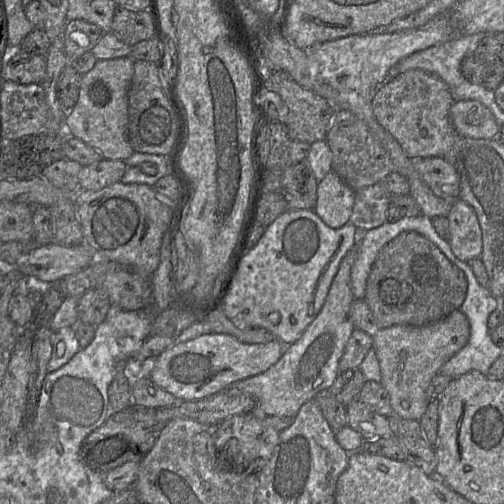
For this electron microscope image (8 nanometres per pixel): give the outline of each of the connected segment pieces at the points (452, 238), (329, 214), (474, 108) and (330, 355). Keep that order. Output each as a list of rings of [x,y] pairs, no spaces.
[[[457,199],[447,219],[449,244],[456,258],[463,262],[479,258],[482,252],[482,233],[474,209],[465,201]]]
[[[330,171],[318,182],[314,212],[330,228],[338,229],[349,222],[355,190],[335,172]]]
[[[475,100],[454,101],[450,120],[460,135],[474,139],[497,139],[499,126],[491,111]]]
[[[357,228],[355,245],[342,259],[323,307],[316,318],[309,324],[302,336],[294,343],[285,345],[281,358],[266,371],[236,381],[228,387],[236,387],[250,394],[256,401],[251,413],[263,424],[278,432],[289,427],[301,406],[324,389],[329,389],[338,376],[338,364],[345,346],[354,330],[350,317],[350,306],[354,300],[351,291],[351,268],[357,258],[359,245],[367,230]]]

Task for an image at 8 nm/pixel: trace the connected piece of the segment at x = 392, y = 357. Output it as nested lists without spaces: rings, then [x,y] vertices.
[[[459,309],[439,321],[420,326],[394,325],[379,329],[373,339],[373,350],[381,370],[380,383],[389,395],[394,416],[419,421],[429,402],[427,388],[439,369],[459,352],[470,336],[469,321]]]

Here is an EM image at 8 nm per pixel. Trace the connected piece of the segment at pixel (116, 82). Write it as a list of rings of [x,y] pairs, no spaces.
[[[130,56],[97,60],[91,70],[82,75],[75,105],[66,113],[63,121],[63,133],[80,139],[96,149],[103,159],[125,161],[133,153],[128,140],[128,90],[134,72],[134,60]]]

